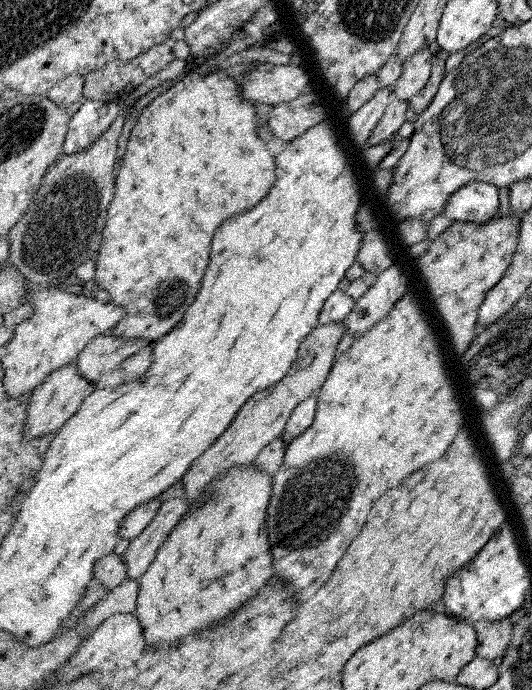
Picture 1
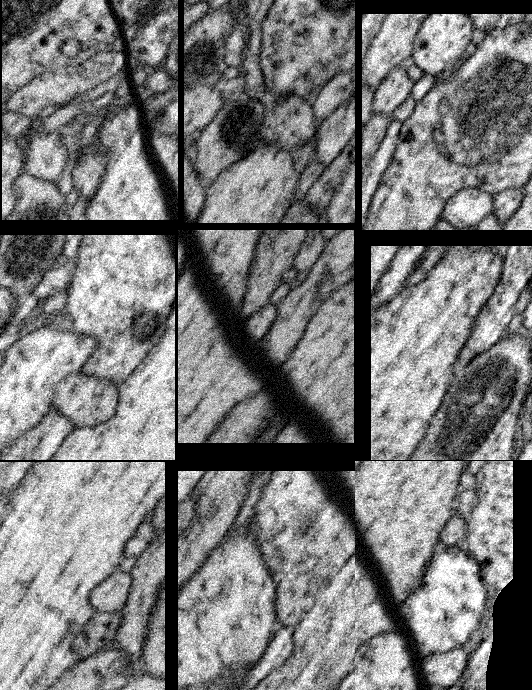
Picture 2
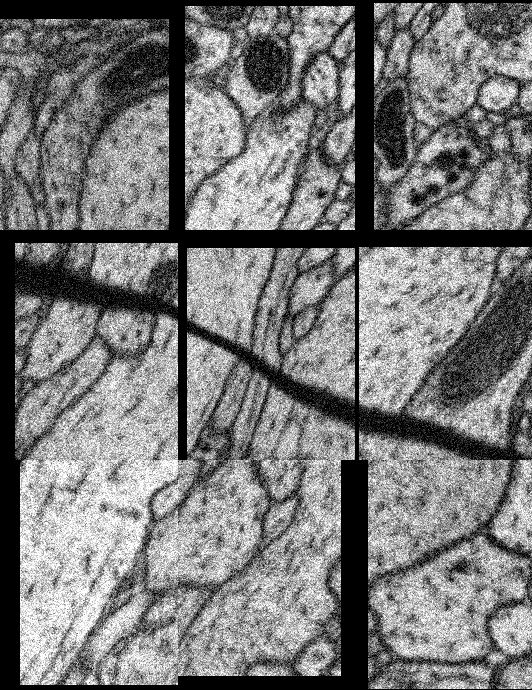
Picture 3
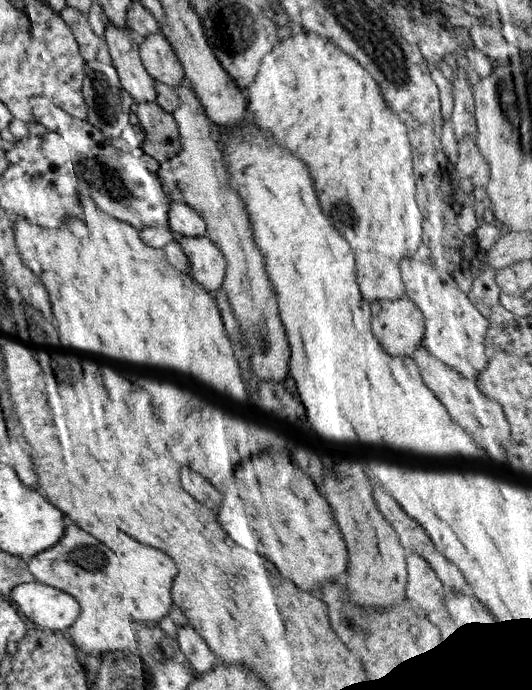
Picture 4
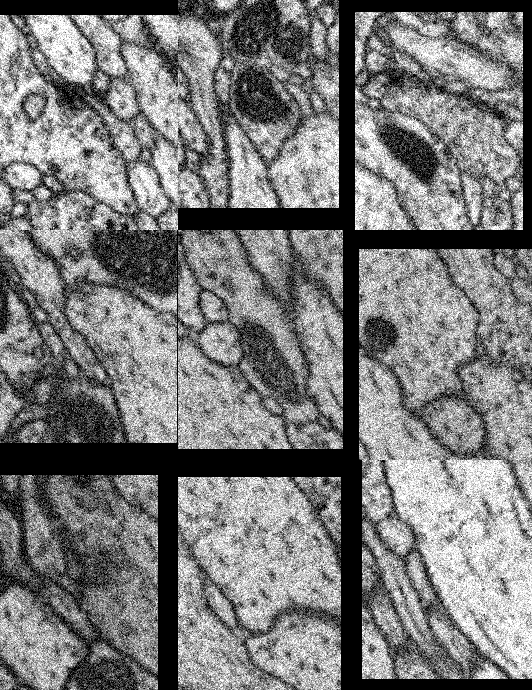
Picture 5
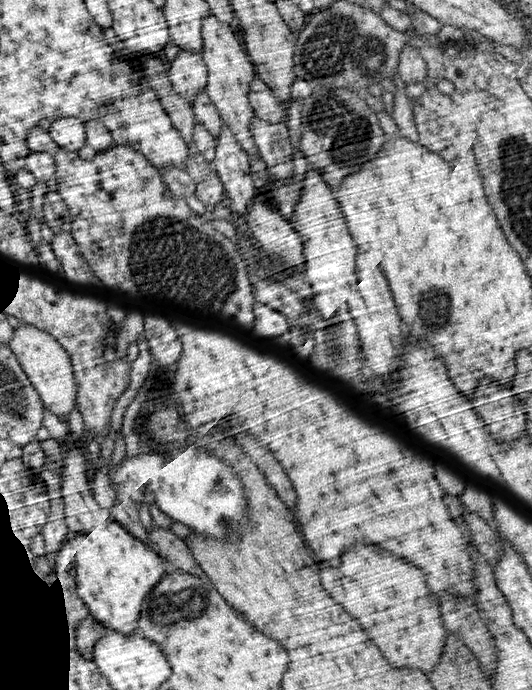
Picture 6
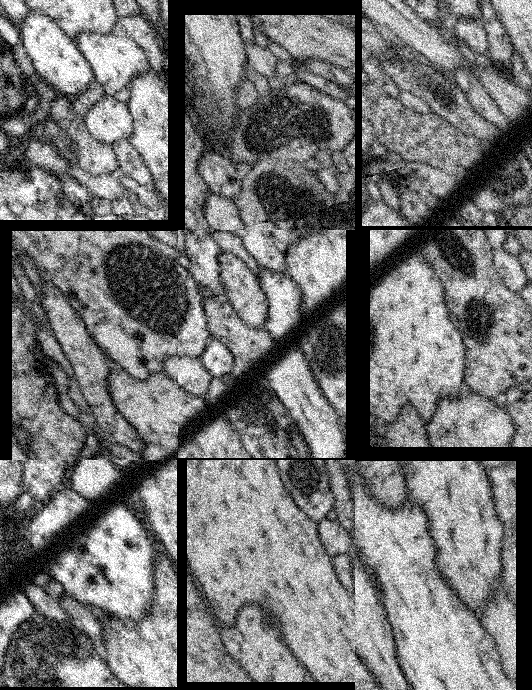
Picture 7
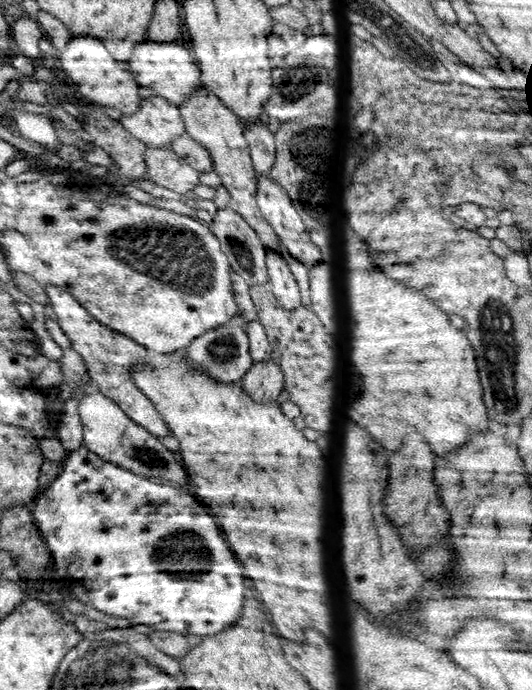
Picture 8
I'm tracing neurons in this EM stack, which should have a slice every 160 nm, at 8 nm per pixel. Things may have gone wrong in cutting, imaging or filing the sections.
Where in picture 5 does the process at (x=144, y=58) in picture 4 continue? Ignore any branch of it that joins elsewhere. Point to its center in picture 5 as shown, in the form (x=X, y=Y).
(x=181, y=113)

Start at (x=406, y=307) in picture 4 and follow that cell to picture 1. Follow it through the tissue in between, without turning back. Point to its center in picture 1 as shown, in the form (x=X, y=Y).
(x=110, y=363)

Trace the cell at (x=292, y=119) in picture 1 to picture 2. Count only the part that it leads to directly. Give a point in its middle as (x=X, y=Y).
(x=234, y=134)

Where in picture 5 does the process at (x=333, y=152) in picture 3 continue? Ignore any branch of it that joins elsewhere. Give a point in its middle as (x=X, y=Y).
(x=189, y=198)

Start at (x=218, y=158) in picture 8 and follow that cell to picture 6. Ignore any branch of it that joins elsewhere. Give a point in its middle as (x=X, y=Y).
(x=228, y=74)

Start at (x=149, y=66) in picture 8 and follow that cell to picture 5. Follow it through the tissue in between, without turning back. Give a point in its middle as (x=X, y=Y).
(x=106, y=46)

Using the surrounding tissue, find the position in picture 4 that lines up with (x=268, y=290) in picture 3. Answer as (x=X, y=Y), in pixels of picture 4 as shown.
(x=229, y=237)

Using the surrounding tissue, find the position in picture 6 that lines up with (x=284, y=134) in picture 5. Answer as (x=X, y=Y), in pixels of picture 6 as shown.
(x=352, y=140)

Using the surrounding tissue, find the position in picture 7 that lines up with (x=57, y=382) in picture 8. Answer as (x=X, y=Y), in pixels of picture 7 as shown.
(x=50, y=412)

